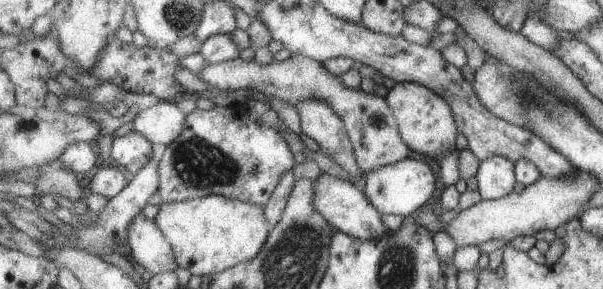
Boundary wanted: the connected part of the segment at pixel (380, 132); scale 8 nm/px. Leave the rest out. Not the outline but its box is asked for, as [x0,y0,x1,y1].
[197,54,411,174]

